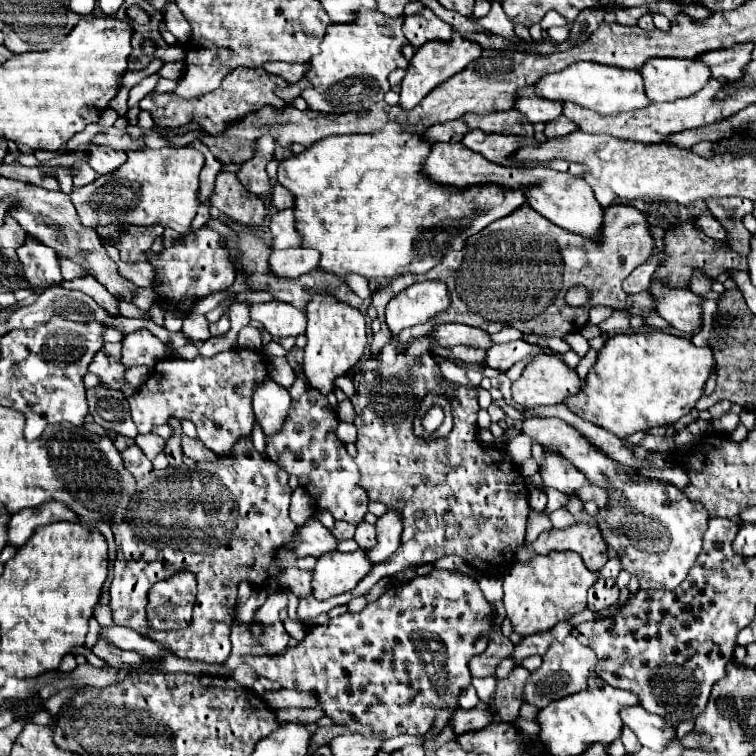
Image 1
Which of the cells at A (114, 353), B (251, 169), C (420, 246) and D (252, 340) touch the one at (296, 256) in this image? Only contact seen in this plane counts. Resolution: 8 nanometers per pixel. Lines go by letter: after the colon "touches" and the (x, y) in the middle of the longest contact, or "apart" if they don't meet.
A: apart
B: apart
C: touches (317, 252)
D: apart

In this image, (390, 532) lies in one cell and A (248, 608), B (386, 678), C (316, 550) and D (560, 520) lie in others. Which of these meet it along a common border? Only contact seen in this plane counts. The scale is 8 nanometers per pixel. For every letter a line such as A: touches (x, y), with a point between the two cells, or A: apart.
A: apart
B: apart
C: apart
D: apart

